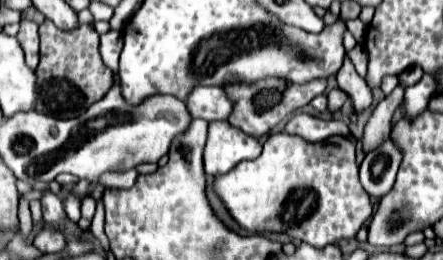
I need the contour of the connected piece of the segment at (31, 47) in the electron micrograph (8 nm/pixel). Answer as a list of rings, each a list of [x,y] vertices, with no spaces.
[[[21,21],[21,29],[17,33],[17,41],[21,43],[25,51],[25,61],[31,69],[39,65],[39,33],[37,33],[37,23],[33,21]]]

